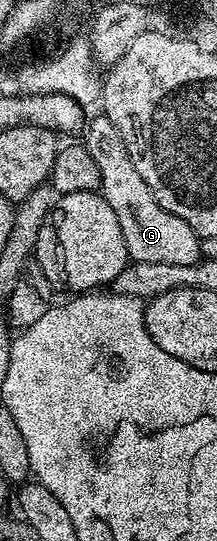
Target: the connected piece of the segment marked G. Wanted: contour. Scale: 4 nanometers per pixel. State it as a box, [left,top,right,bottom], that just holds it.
[81,114,201,265]

